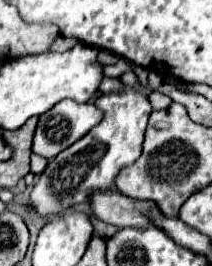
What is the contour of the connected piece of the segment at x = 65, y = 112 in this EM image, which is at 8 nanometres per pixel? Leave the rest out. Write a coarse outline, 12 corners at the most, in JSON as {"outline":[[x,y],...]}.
{"outline":[[56,103],[32,151],[54,159],[102,119],[94,103]]}

